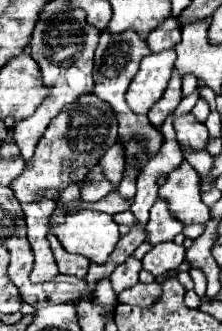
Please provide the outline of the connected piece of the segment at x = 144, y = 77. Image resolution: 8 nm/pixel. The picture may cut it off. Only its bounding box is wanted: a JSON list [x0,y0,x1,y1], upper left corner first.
[127,50,175,114]

